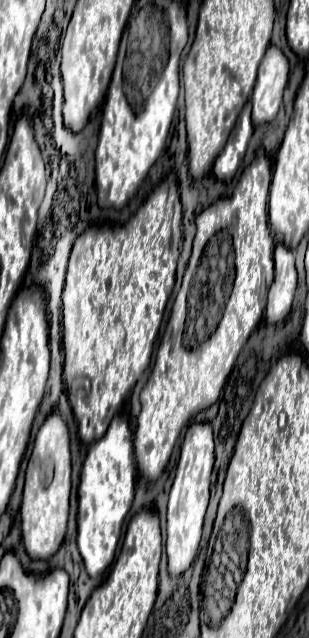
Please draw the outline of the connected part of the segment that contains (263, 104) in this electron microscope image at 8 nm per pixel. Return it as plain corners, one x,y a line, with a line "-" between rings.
269,46
257,74
255,90
251,94
252,122
254,126
273,121
279,112
283,90
287,86
289,62
277,46

